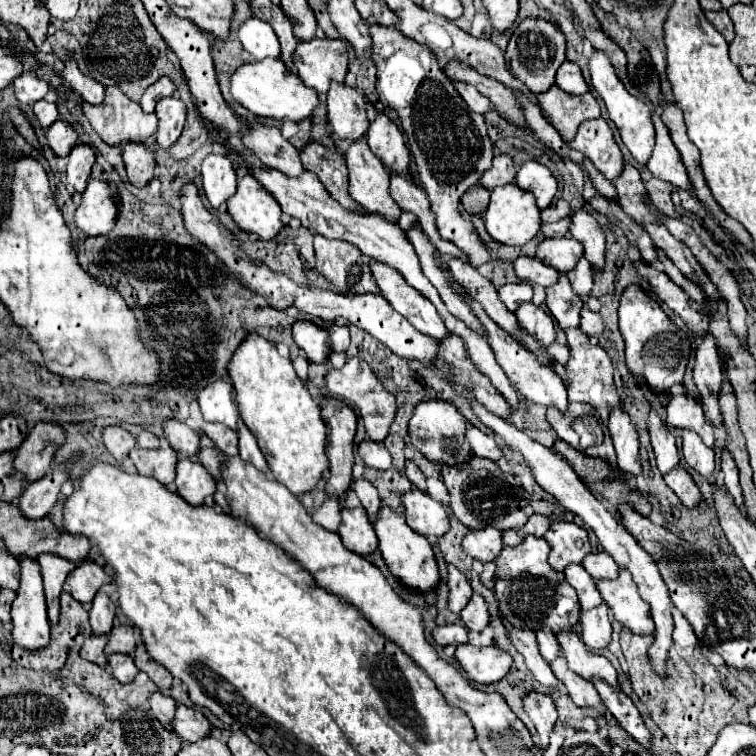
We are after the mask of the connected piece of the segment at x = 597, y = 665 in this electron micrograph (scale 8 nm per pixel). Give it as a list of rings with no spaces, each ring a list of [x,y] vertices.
[[[574,629],[562,631],[556,635],[558,637],[558,645],[562,645],[562,655],[568,661],[568,667],[572,671],[576,671],[580,677],[588,679],[592,675],[602,677],[608,685],[616,687],[618,679],[616,679],[616,669],[612,667],[612,663],[604,657],[598,655],[594,651],[590,651],[582,639],[578,637],[578,633]]]

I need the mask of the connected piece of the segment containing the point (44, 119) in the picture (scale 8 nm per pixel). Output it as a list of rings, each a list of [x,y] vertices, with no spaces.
[[[36,101],[34,103],[34,113],[38,117],[38,121],[42,123],[42,127],[50,127],[56,119],[58,119],[58,109],[56,109],[56,103],[48,103],[48,101]]]

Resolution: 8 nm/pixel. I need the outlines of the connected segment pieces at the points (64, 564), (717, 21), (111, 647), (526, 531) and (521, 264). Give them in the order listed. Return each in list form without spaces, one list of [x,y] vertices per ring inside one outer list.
[[[42,553],[42,557],[38,557],[38,563],[42,567],[46,603],[48,603],[48,607],[60,607],[58,597],[60,597],[62,585],[66,581],[68,573],[76,567],[76,563],[70,563],[64,557],[54,557],[54,553]]]
[[[706,11],[706,17],[716,27],[716,31],[722,33],[722,37],[728,43],[734,39],[734,27],[732,27],[732,21],[730,21],[730,17],[728,17],[726,11],[718,11],[718,13],[716,11]]]
[[[116,625],[110,631],[110,641],[106,645],[106,655],[112,655],[112,653],[134,655],[134,649],[136,649],[134,629],[130,625]]]
[[[530,515],[528,523],[522,529],[516,529],[516,533],[520,535],[520,539],[524,539],[526,535],[542,537],[548,527],[550,527],[550,519],[548,517],[544,517],[544,515]]]
[[[520,255],[516,261],[514,261],[514,271],[516,275],[530,283],[530,285],[542,285],[542,287],[548,287],[548,285],[554,285],[558,281],[558,273],[544,265],[542,261],[538,261],[536,257],[524,257]]]

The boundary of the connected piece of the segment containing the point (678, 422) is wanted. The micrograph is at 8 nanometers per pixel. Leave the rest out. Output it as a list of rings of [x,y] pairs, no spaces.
[[[680,393],[680,395],[672,395],[668,405],[668,423],[674,425],[676,429],[692,429],[696,431],[702,441],[712,447],[714,445],[714,427],[706,421],[702,403],[692,395],[692,393]]]

